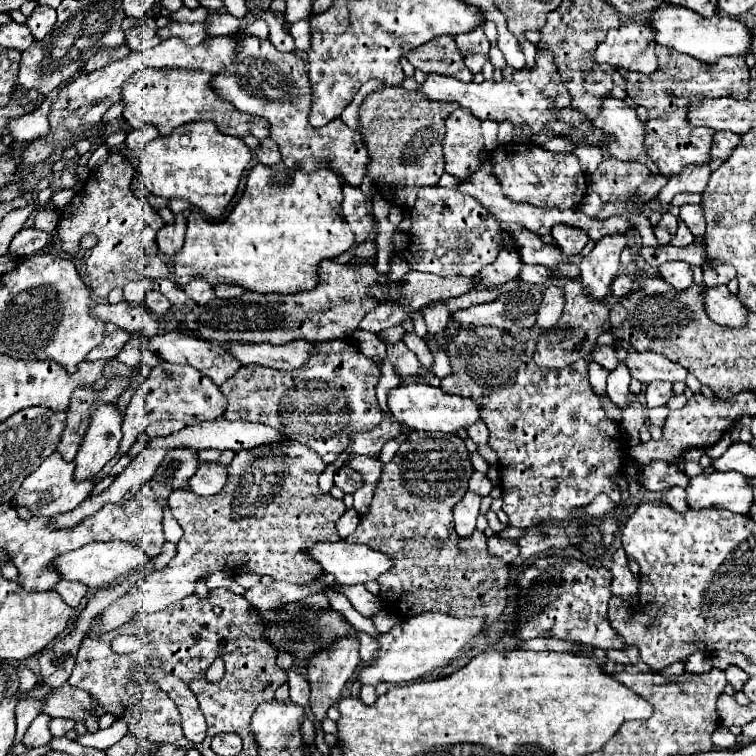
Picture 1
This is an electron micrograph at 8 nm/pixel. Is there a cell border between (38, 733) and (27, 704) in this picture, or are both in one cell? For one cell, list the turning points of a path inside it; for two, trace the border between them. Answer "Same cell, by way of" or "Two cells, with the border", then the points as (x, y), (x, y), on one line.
Two cells, with the border (22, 742), (24, 733), (41, 712)

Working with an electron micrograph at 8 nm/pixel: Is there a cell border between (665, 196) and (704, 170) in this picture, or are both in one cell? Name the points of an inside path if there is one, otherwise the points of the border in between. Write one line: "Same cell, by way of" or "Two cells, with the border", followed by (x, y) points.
Same cell, by way of (684, 183)

